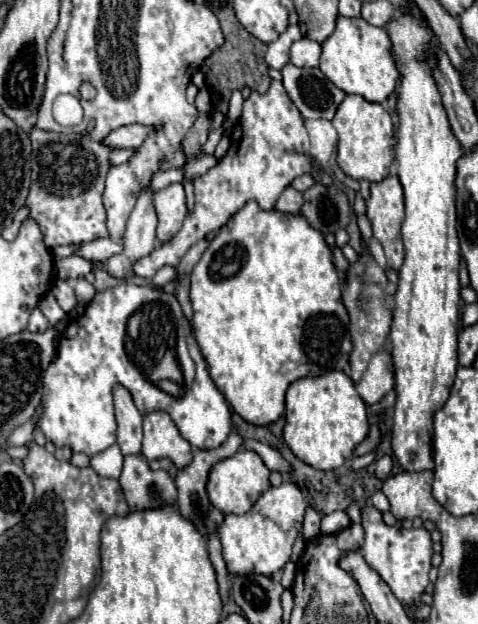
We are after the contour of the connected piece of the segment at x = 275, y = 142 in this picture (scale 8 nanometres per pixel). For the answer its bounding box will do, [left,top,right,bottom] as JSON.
[132,81,312,279]

